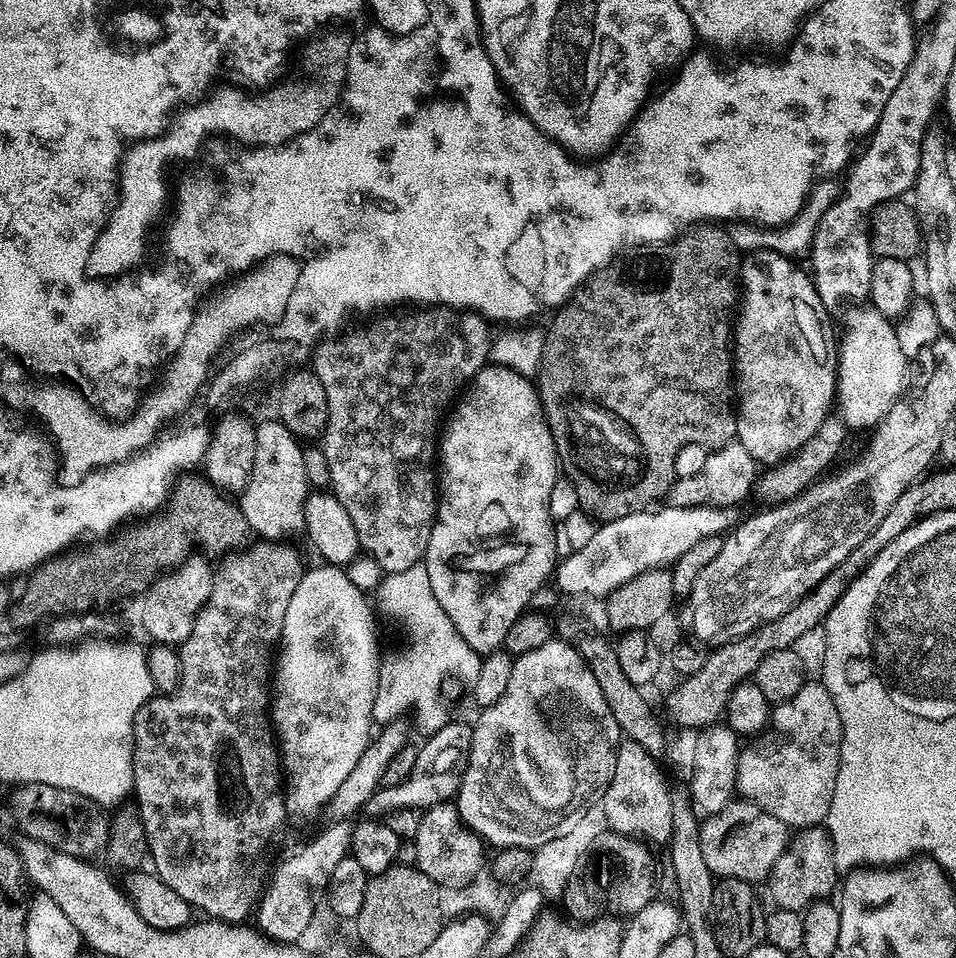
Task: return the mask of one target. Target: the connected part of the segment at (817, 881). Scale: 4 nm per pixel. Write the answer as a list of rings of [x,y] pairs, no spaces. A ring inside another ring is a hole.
[[[821,825],[801,829],[791,837],[788,850],[775,862],[766,887],[777,907],[805,911],[809,905],[825,901],[837,889],[840,873],[834,860],[833,844],[827,829]]]

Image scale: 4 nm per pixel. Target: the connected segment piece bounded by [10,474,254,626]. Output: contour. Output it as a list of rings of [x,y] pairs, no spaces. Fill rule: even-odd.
[[[196,474],[185,475],[177,483],[171,494],[170,503],[163,511],[124,530],[129,530],[129,532],[121,531],[115,537],[117,540],[113,544],[96,542],[93,543],[96,544],[93,548],[88,548],[85,552],[69,550],[44,561],[27,577],[27,580],[29,579],[28,585],[21,590],[20,597],[17,600],[15,597],[11,601],[10,620],[13,620],[11,623],[16,626],[29,626],[28,624],[36,623],[39,625],[56,616],[100,610],[111,605],[108,604],[111,600],[120,600],[123,596],[139,597],[159,576],[184,563],[195,552],[208,558],[213,558],[212,556],[224,558],[229,554],[248,548],[253,543],[254,533],[246,522],[239,503],[235,499],[229,498],[225,493],[219,492],[203,475],[192,475]]]

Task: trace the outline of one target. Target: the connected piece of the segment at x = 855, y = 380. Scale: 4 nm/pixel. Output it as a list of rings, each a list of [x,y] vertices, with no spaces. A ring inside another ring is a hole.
[[[875,310],[860,312],[838,346],[836,393],[846,395],[844,407],[852,430],[875,429],[896,401],[905,395],[908,384],[910,358],[898,346],[895,323]]]

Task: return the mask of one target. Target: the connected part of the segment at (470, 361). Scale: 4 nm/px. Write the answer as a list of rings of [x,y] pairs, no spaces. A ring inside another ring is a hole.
[[[447,306],[404,311],[377,315],[373,324],[349,336],[325,338],[310,357],[311,371],[326,389],[330,406],[322,447],[330,466],[331,491],[350,514],[361,549],[378,562],[384,574],[405,572],[423,561],[432,523],[436,521],[438,468],[434,461],[438,456],[438,433],[446,409],[476,371],[489,363],[490,326],[483,316]]]

